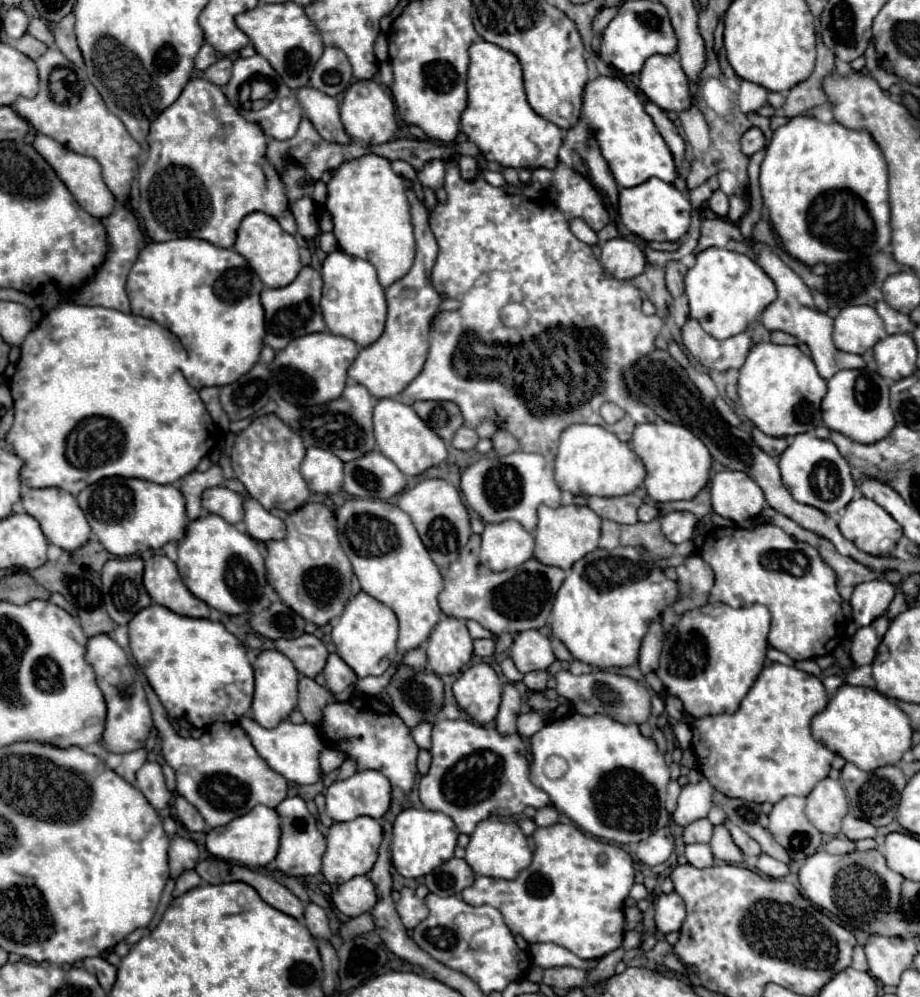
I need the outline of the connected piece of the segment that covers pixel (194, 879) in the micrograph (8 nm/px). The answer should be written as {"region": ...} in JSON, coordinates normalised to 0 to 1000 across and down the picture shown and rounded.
{"region":[[[202,874],[202,876],[198,876],[198,878],[191,882],[189,900],[196,900],[196,898],[200,898],[202,894],[207,894],[207,892],[211,892],[211,890],[215,890],[215,888],[220,888],[220,882],[217,882],[217,878],[215,878],[213,874]]]}

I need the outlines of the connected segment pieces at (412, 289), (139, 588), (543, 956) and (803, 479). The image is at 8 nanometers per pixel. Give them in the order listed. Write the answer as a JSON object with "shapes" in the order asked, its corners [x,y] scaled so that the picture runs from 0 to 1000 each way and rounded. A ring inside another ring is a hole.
{"shapes":[[[[448,188],[441,190],[446,214],[448,214],[448,228],[450,228],[450,240],[452,240],[452,260],[448,270],[426,284],[420,290],[420,302],[422,302],[422,322],[420,332],[415,338],[396,348],[383,368],[378,370],[380,382],[387,382],[400,390],[409,400],[420,398],[433,398],[459,372],[463,358],[465,358],[465,340],[467,340],[467,320],[474,316],[478,306],[478,296],[470,288],[467,272],[472,268],[474,256],[476,256],[476,244],[474,238],[465,226],[465,210],[457,200],[452,198],[452,192]]],[[[120,561],[111,571],[111,597],[113,609],[122,623],[139,627],[143,619],[161,609],[165,603],[154,587],[154,561]]],[[[580,946],[580,948],[576,948],[576,958],[578,958],[578,964],[589,972],[611,970],[611,968],[643,972],[648,968],[648,964],[633,964],[624,956],[620,956],[617,952],[604,948],[604,946]]],[[[870,434],[870,436],[865,436],[865,438],[861,440],[861,444],[857,446],[857,450],[848,456],[848,462],[846,462],[846,464],[848,464],[850,482],[852,482],[852,488],[861,494],[861,498],[863,498],[867,505],[883,507],[883,509],[887,509],[887,511],[891,511],[891,513],[896,513],[896,515],[900,515],[900,517],[909,517],[922,503],[893,503],[893,501],[885,494],[885,490],[880,488],[880,474],[885,472],[887,464],[891,464],[891,462],[920,464],[920,470],[922,470],[922,488],[924,488],[924,492],[930,490],[928,480],[926,480],[926,474],[924,474],[926,468],[924,468],[922,462],[913,456],[913,452],[909,450],[909,446],[907,446],[904,442],[900,442],[900,440],[889,440],[889,438],[880,436],[880,434]]]]}

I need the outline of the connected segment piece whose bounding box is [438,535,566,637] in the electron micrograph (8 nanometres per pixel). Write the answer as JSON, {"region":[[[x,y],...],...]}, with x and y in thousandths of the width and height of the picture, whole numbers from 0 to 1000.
{"region":[[[513,537],[498,563],[489,567],[483,579],[483,591],[476,597],[476,605],[483,617],[513,621],[520,623],[526,631],[530,631],[537,639],[548,635],[567,635],[572,631],[591,629],[602,599],[615,579],[615,575],[607,569],[589,567],[583,561],[574,561],[570,567],[561,571],[552,571],[548,575],[535,575],[530,569],[522,565],[522,537]]]}

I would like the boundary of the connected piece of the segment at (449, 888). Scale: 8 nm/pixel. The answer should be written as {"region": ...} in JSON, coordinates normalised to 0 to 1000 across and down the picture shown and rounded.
{"region":[[[491,860],[483,868],[472,872],[470,876],[465,876],[461,886],[467,892],[467,896],[472,896],[472,898],[478,898],[478,900],[496,898],[498,900],[509,888],[513,888],[515,882],[517,882],[517,878],[504,862]]]}

